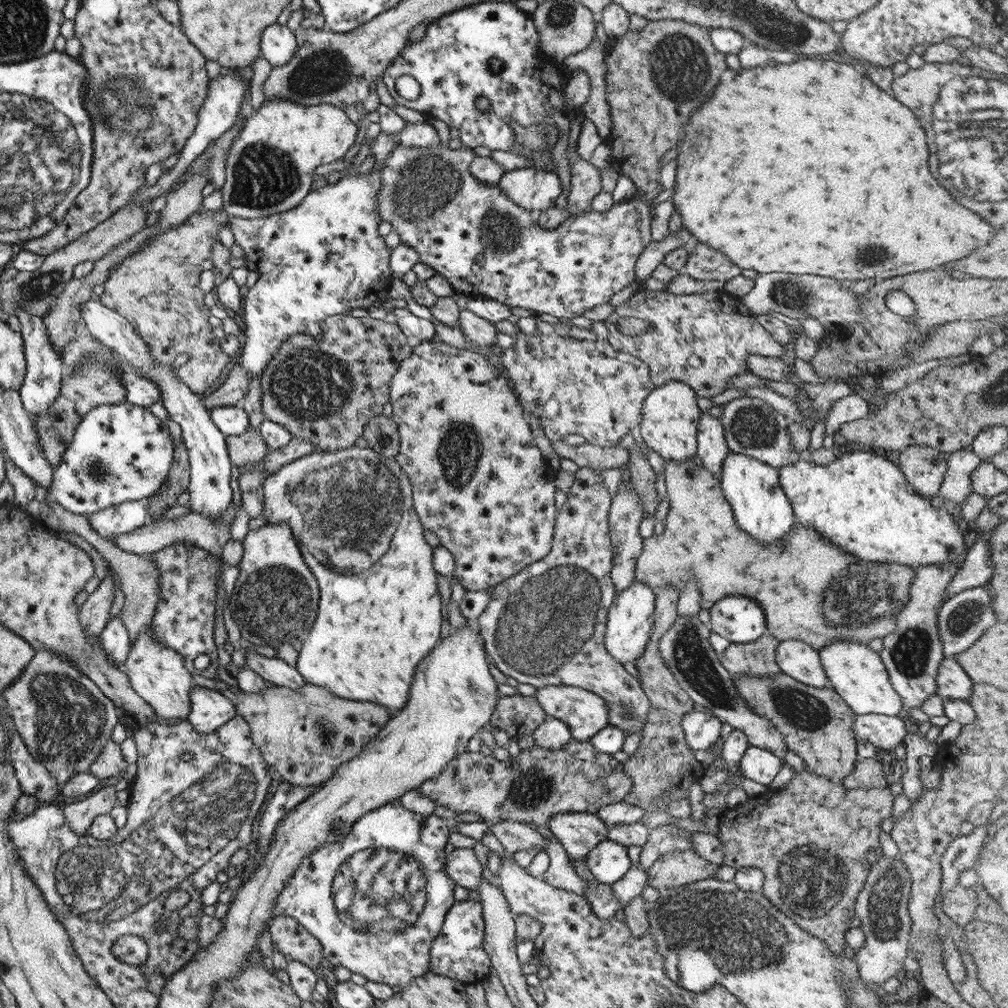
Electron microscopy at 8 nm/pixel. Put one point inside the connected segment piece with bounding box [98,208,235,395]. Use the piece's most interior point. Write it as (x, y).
(155, 289)

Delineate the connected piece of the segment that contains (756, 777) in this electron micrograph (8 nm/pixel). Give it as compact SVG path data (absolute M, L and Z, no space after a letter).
M749 745L739 759L738 768L743 772L743 777L767 786L779 772L782 763L781 759L773 756L771 752Z

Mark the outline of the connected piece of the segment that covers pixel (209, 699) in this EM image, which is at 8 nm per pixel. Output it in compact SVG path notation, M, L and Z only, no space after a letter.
M200 686L191 688L186 722L200 735L213 732L236 715L233 702L221 693Z

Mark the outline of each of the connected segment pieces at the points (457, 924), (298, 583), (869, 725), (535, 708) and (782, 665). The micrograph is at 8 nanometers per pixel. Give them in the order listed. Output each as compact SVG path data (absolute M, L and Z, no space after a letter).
M465 899L454 902L443 919L443 925L429 946L429 972L459 980L464 984L476 984L491 974L491 966L482 950L483 916L479 901Z
M287 521L265 523L257 529L249 529L242 538L242 545L243 552L237 565L239 576L233 584L231 598L228 600L231 618L239 630L241 644L243 647L253 648L255 652L267 646L275 652L275 656L279 656L279 660L291 660L291 664L295 664L295 649L297 648L287 648L284 642L289 642L290 637L298 637L301 642L315 620L319 600L315 577L303 562L297 541Z
M855 715L852 724L855 740L870 742L877 749L893 750L903 742L906 731L898 716Z
M499 695L487 728L497 727L511 738L518 740L523 734L531 734L546 714L534 697L523 695Z
M778 641L774 655L779 670L787 676L815 688L829 686L825 671L821 668L819 653L805 642Z

